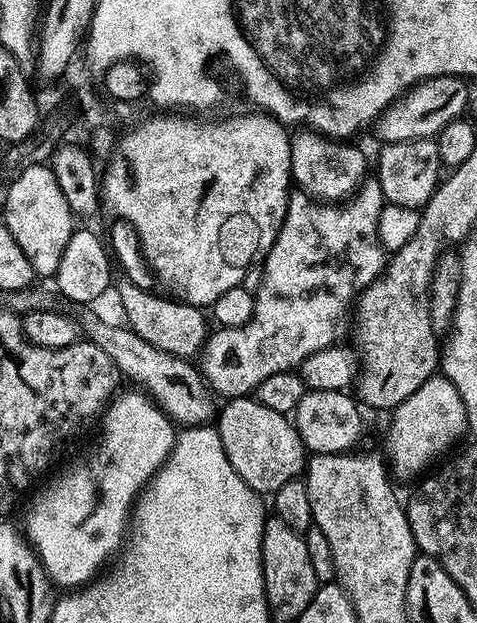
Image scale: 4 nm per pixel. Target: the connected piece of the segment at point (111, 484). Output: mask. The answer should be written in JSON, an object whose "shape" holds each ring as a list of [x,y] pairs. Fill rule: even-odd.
{"shape":[[[141,391],[118,396],[106,414],[103,442],[91,461],[71,469],[52,489],[47,489],[35,501],[27,517],[26,536],[43,562],[43,568],[56,586],[79,587],[95,574],[95,567],[116,547],[123,535],[125,520],[135,494],[158,472],[175,445],[176,426],[147,395]]]}

